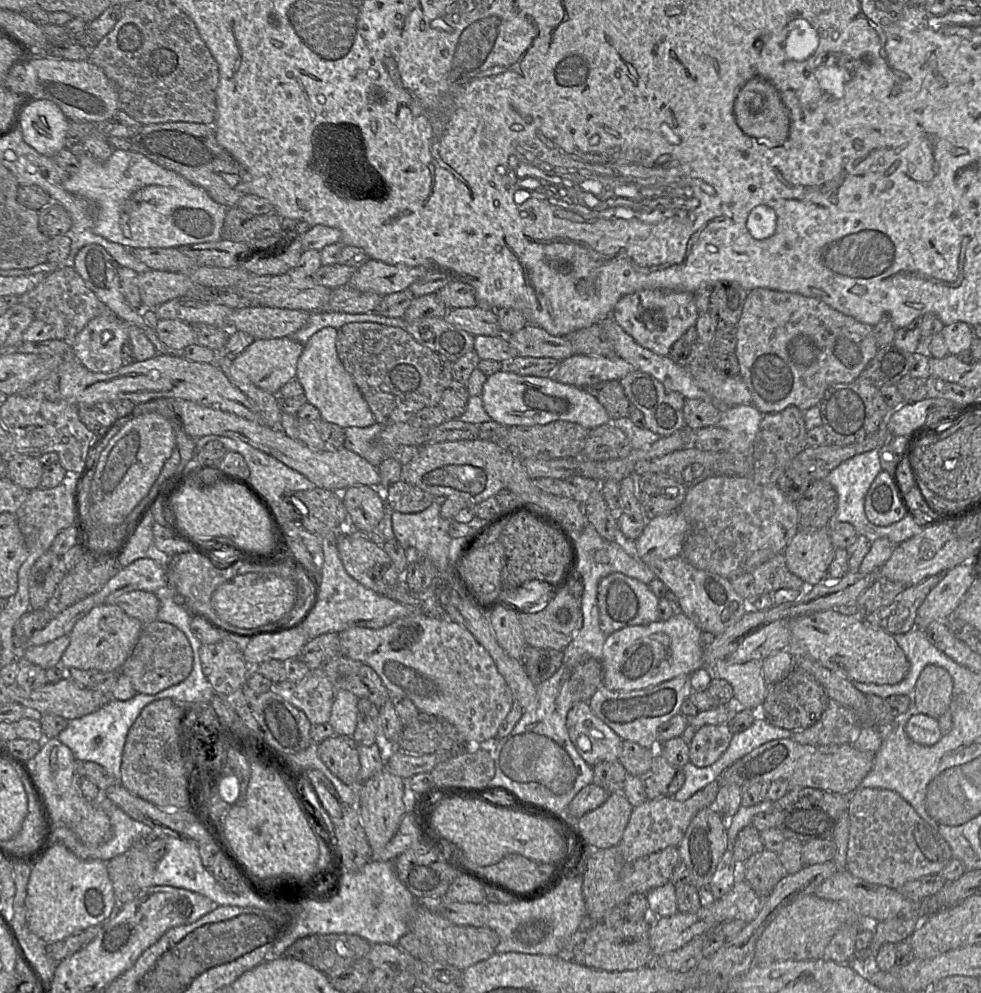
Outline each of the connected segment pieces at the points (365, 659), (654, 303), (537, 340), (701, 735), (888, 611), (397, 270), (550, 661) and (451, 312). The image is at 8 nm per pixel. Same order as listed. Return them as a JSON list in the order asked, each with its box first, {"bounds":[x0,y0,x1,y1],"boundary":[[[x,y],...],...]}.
[{"bounds":[338,615,514,746],"boundary":[[[413,615],[405,618],[397,619],[388,626],[379,629],[368,629],[356,627],[341,631],[338,633],[340,639],[340,655],[350,659],[360,661],[370,666],[380,677],[390,694],[404,694],[407,696],[419,710],[438,717],[441,717],[456,727],[459,734],[463,737],[463,741],[467,745],[487,746],[497,737],[497,731],[501,723],[508,715],[514,698],[512,692],[507,685],[503,676],[498,672],[494,661],[487,650],[480,645],[474,636],[461,625],[452,622],[448,618],[434,618],[426,615]]]},{"bounds":[611,289,699,356],"boundary":[[[644,289],[623,296],[611,312],[614,321],[635,342],[662,356],[668,356],[674,342],[695,325],[699,312],[693,292]]]},{"bounds":[505,325,574,361],"boundary":[[[526,325],[521,330],[511,335],[505,335],[509,343],[516,349],[518,356],[535,358],[554,358],[561,361],[574,354],[571,343],[564,336],[553,336],[536,325]]]},{"bounds":[690,724,733,767],"boundary":[[[727,724],[702,726],[690,743],[690,762],[697,767],[712,765],[727,750],[733,735]]]},{"bounds":[865,574,942,635],"boundary":[[[937,574],[918,584],[907,586],[892,603],[865,615],[865,622],[890,635],[909,632],[915,627],[918,608],[930,591],[941,581],[942,575]]]},{"bounds":[348,259,427,297],"boundary":[[[370,259],[355,270],[348,285],[358,291],[374,292],[383,297],[408,289],[427,271],[423,266],[390,265]]]},{"bounds":[519,645,563,686],"boundary":[[[526,645],[519,660],[532,683],[537,686],[551,678],[559,669],[563,651]]]},{"bounds":[443,306,502,336],"boundary":[[[474,306],[449,309],[443,317],[448,323],[459,327],[473,336],[498,336],[502,334],[496,310]]]}]

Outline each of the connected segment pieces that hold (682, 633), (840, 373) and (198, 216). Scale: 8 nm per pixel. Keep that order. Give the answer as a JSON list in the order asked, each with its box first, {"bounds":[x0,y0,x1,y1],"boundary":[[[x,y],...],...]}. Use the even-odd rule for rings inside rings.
[{"bounds":[603,610,704,691],"boundary":[[[679,610],[664,621],[622,628],[606,637],[603,645],[603,685],[609,690],[632,691],[658,685],[704,667],[700,630]]]},{"bounds":[736,288,877,416],"boundary":[[[755,288],[748,292],[737,323],[736,356],[739,376],[750,391],[751,403],[764,416],[789,406],[801,411],[816,406],[831,385],[856,380],[877,353],[873,326],[832,308],[825,302],[798,293]]]},{"bounds":[64,149,228,249],"boundary":[[[114,149],[106,161],[99,161],[88,152],[77,158],[79,167],[64,181],[64,189],[93,204],[95,234],[128,249],[178,248],[184,245],[215,242],[222,238],[228,208],[215,202],[203,188],[179,174],[159,166],[135,151]]]}]

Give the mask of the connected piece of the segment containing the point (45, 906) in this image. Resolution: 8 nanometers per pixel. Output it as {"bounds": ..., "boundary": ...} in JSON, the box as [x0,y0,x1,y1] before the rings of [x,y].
{"bounds":[25,843,117,943],"boundary":[[[54,843],[46,855],[32,866],[25,907],[29,930],[46,943],[54,943],[91,926],[103,924],[114,915],[117,909],[117,900],[108,876],[107,863],[100,859],[80,859],[62,843]]]}

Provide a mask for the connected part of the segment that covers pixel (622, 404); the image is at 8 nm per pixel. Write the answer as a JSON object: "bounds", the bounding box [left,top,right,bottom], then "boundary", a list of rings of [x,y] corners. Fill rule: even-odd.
{"bounds":[580,380,630,420],"boundary":[[[618,380],[602,381],[580,388],[598,400],[611,420],[629,416],[630,402]]]}

